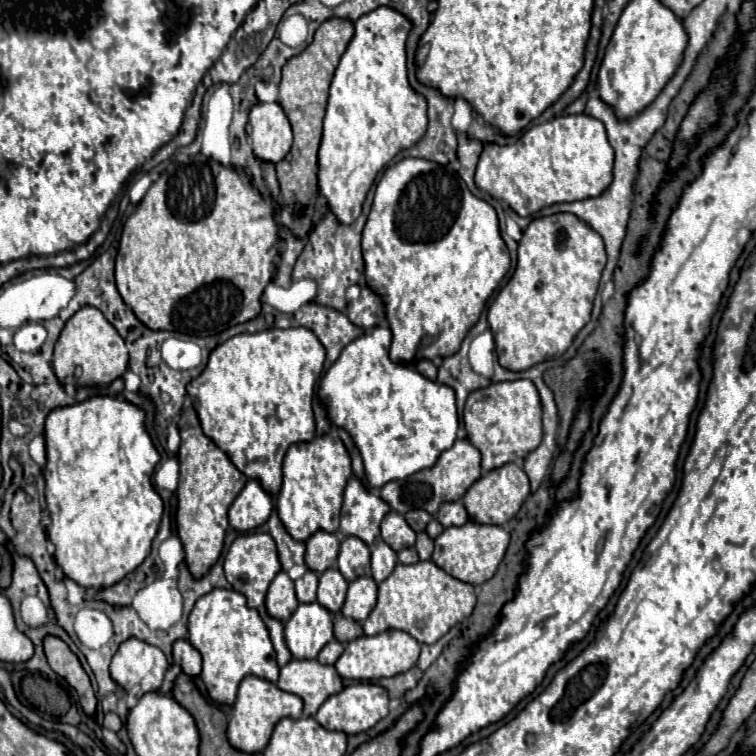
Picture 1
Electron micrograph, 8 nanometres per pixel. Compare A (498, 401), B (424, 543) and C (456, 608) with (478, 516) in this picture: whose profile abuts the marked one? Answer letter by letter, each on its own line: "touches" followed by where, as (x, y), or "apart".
A: touches (501, 465)
B: apart
C: apart

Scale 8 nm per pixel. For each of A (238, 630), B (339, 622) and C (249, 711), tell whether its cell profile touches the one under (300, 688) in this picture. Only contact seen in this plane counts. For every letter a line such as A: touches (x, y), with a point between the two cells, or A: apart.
A: touches (278, 674)
B: apart
C: touches (291, 693)

